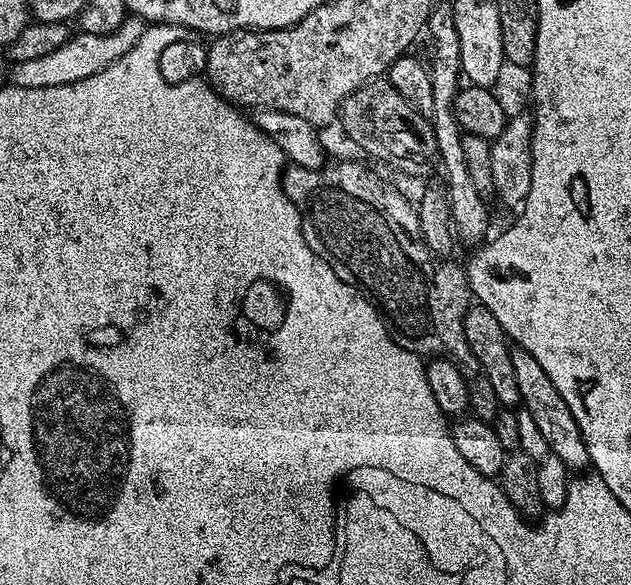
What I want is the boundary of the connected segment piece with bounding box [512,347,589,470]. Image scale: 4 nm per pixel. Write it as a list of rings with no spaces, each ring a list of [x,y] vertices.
[[[513,347],[512,361],[514,362],[514,378],[518,382],[520,404],[526,410],[530,410],[530,416],[534,418],[538,430],[542,430],[542,438],[546,438],[549,453],[562,458],[562,462],[570,470],[587,469],[589,467],[588,451],[586,442],[582,438],[582,430],[578,430],[578,422],[574,422],[574,414],[570,414],[570,406],[566,406],[562,394],[558,394],[554,382],[550,382],[546,370],[542,370],[541,364],[521,348]]]

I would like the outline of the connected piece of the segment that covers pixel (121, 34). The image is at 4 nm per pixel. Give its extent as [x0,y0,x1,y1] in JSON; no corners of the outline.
[9,15,146,89]

